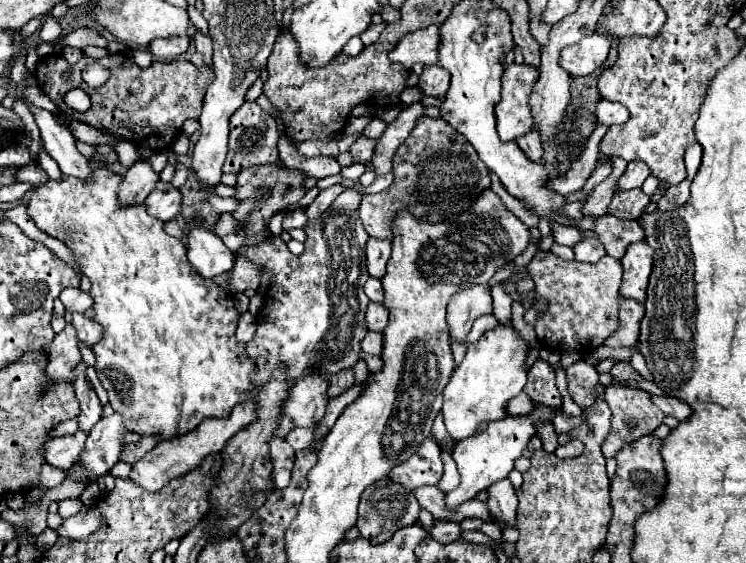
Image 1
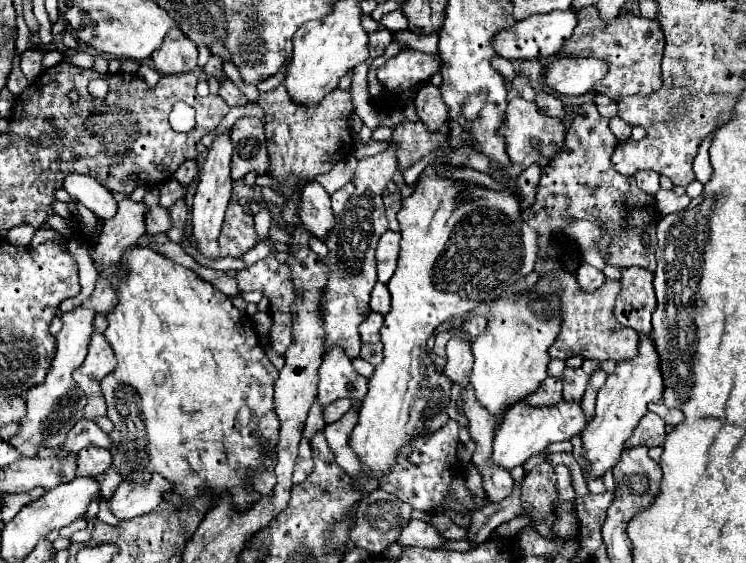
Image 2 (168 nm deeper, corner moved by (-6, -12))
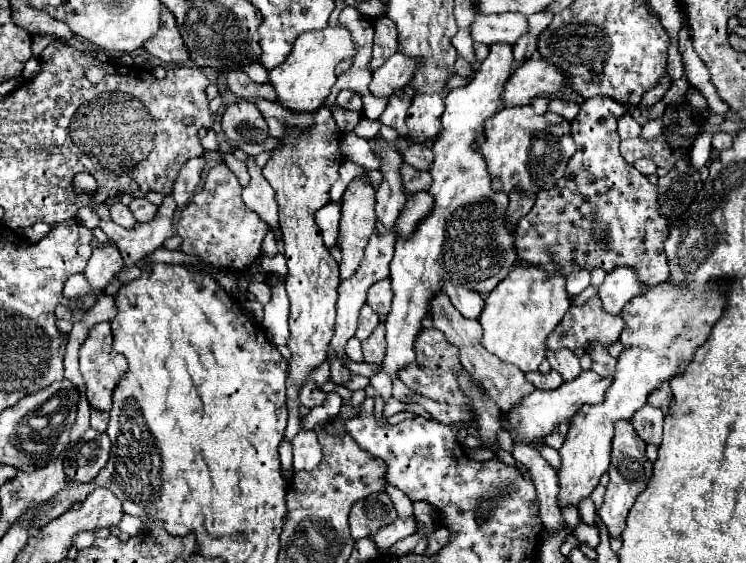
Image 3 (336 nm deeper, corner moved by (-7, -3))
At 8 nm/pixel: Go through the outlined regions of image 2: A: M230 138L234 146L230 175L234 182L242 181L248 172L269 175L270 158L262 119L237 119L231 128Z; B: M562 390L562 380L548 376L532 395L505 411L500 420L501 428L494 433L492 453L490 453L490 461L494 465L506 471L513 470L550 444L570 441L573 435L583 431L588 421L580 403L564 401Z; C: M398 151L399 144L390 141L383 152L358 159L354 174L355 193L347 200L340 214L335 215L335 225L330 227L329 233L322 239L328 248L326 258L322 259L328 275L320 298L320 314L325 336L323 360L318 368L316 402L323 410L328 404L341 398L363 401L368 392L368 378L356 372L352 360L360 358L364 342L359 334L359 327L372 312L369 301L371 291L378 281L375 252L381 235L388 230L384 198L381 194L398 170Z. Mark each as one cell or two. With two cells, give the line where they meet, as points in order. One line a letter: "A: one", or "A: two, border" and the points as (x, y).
A: one
B: two, border (524, 401), (534, 406), (554, 406), (564, 401)
C: two, border (324, 353), (338, 346), (351, 361)

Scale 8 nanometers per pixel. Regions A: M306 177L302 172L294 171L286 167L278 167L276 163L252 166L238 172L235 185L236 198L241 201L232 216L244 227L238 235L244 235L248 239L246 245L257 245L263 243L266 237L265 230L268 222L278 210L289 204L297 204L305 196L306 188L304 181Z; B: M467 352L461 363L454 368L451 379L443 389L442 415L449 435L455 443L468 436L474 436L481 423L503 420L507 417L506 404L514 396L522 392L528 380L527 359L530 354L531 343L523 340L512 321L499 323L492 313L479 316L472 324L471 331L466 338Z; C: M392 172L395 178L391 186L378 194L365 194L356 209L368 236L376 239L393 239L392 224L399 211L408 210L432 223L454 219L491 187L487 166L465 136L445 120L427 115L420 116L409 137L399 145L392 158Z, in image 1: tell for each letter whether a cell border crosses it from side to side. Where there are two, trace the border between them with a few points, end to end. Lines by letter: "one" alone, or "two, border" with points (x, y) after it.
A: one
B: two, border (499, 323), (488, 330), (476, 342), (469, 342), (467, 344)
C: one

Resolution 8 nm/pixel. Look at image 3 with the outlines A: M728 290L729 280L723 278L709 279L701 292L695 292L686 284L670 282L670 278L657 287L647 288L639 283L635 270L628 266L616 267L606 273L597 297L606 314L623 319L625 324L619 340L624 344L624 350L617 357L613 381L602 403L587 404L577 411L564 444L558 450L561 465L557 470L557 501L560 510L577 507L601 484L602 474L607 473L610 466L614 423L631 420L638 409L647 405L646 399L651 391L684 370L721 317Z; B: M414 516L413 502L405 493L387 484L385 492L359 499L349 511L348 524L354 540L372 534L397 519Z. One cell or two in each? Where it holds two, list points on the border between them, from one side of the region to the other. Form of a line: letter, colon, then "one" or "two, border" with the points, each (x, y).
A: two, border (647, 288), (641, 294), (635, 295), (619, 311), (619, 315)
B: two, border (386, 492), (393, 505), (397, 517)

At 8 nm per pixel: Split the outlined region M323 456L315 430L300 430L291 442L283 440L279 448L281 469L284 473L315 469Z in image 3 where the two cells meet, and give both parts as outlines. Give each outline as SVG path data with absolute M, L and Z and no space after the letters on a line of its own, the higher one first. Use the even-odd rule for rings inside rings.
M300 430L291 444L294 472L315 469L320 465L323 451L315 430Z
M283 440L279 448L279 459L281 462L281 469L284 473L293 470L293 453L292 444L287 440Z

